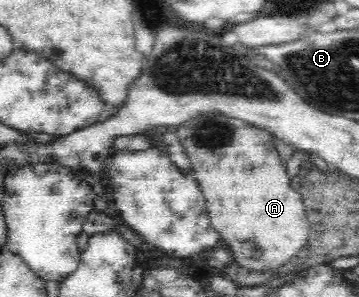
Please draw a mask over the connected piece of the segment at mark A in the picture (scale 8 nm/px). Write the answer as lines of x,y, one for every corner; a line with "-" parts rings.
219,112
194,115
174,130
189,160
191,174
204,197
210,225
233,252
235,263
252,271
265,271
277,269
295,257
309,237
309,222
301,194
291,183
286,162
279,157
274,135

